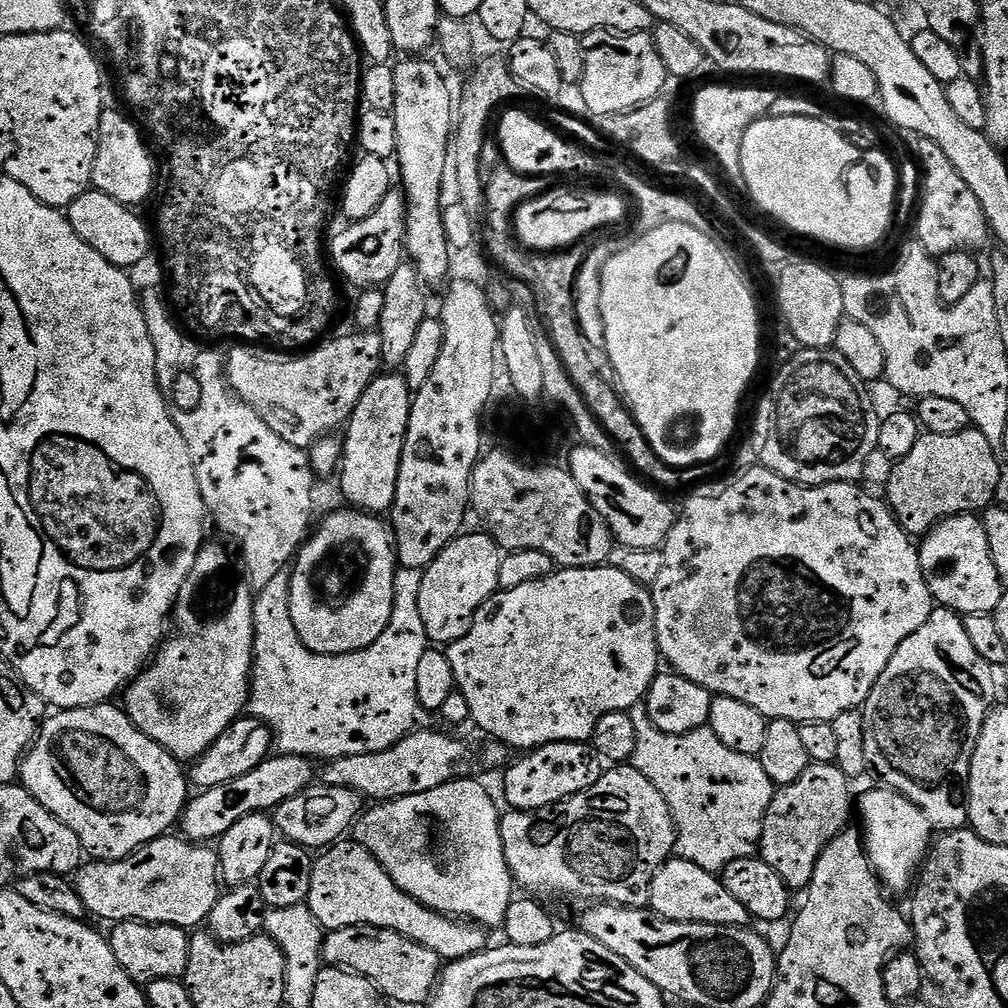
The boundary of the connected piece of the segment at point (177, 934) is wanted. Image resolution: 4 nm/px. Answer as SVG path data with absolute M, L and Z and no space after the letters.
M125 920L117 923L110 935L114 958L130 974L130 978L141 986L155 980L180 980L190 958L190 936L183 928L169 924L141 924L139 920Z

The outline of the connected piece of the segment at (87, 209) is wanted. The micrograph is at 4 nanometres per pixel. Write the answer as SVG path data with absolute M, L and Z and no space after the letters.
M95 190L83 192L66 209L70 226L74 226L74 234L78 234L86 246L98 250L106 262L125 270L146 259L153 251L152 240L154 244L153 233L151 236L147 226L132 212L135 211L129 205L120 204L114 198Z

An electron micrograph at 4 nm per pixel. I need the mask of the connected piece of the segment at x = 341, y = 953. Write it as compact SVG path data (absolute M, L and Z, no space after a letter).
M369 924L331 929L324 938L322 960L325 965L346 968L366 977L389 1001L420 1006L427 1005L431 1000L442 971L441 958L434 954L434 950L426 950L426 946L418 946L418 942L394 930Z

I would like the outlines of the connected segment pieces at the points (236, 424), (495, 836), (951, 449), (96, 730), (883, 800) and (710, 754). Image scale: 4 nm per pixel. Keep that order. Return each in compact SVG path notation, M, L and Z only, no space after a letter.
M201 351L194 371L202 385L202 406L193 412L179 413L175 421L182 430L182 438L186 438L186 446L190 446L190 458L194 458L196 476L200 479L200 489L209 513L215 523L216 520L220 523L221 530L236 540L244 555L244 568L252 579L251 587L259 590L270 586L270 582L274 582L274 578L295 561L304 547L313 527L312 495L316 492L318 477L309 453L298 446L290 446L290 442L282 442L282 438L262 422L260 415L229 388L223 355Z
M454 778L450 782L446 782L442 786L438 786L438 790L426 790L426 794L410 794L406 798L398 798L397 800L385 800L372 806L372 809L365 811L361 815L358 823L355 825L355 839L364 847L364 849L373 856L373 858L383 866L386 874L390 874L392 881L398 885L406 894L410 894L410 898L414 898L418 902L422 902L428 908L433 908L436 912L443 912L445 916L453 918L467 918L477 924L483 924L489 929L499 929L504 923L506 912L512 905L514 899L514 881L512 879L512 871L508 869L506 862L506 854L502 846L502 830L500 829L501 809L496 809L496 804L492 801L492 796L479 784L476 780L460 780Z
M975 426L967 428L962 434L950 434L949 436L934 436L931 434L921 434L918 442L914 446L914 450L910 450L910 454L906 454L906 458L895 461L892 477L888 480L888 496L886 495L886 503L896 516L896 521L904 527L905 532L913 538L923 538L944 520L950 519L951 516L966 516L969 514L980 514L985 510L993 507L996 491L1000 488L1000 460L996 457L997 449L986 438L986 434L982 434Z
M105 702L95 704L94 706L86 706L85 708L66 708L57 711L56 716L49 715L44 723L40 725L39 733L32 745L28 749L25 757L20 762L19 783L29 792L43 808L50 810L50 814L54 814L66 826L70 826L70 830L74 830L74 834L78 834L81 849L93 852L96 860L121 860L136 852L144 844L156 840L160 836L171 833L177 827L178 821L184 814L185 807L190 799L190 780L182 769L181 761L177 760L166 749L154 742L146 734L142 734L142 730L138 730L138 726L134 726L134 722L129 718L128 713L123 707L117 706L115 703Z
M879 787L870 789L858 800L858 816L860 812L860 820L864 823L864 848L881 885L889 893L907 893L913 887L928 855L934 840L934 829L926 814L922 814L922 810L914 802L910 802L910 798L906 798L901 792L895 792L893 788Z
M636 710L631 713L632 721L634 722L634 730L638 734L638 746L632 755L630 764L631 767L637 768L640 773L646 778L650 778L650 782L654 782L654 786L662 794L662 798L666 798L668 809L672 811L672 817L676 823L676 850L675 855L682 860L694 862L694 866L702 866L702 870L707 872L723 873L724 867L730 862L734 862L738 858L746 858L747 856L756 856L758 845L762 838L762 826L766 818L766 810L770 810L770 802L774 798L776 788L770 778L766 778L766 770L762 770L762 762L754 756L746 754L738 754L734 750L730 750L726 746L722 746L722 742L718 742L718 738L713 734L709 727L699 728L690 734L682 734L675 736L674 734L666 734L662 730L658 730L658 726L654 726L654 722L648 717L647 711Z

